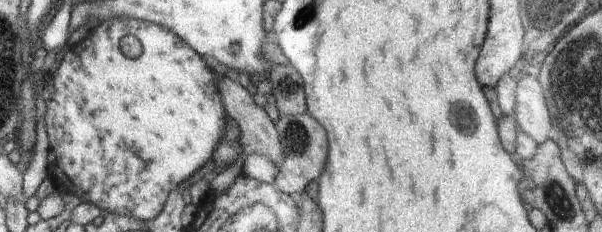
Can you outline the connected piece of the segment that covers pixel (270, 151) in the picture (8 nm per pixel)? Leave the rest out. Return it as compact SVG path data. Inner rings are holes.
M218 75L217 84L225 114L232 118L240 130L240 147L242 148L242 153L245 157L254 154L263 155L280 168L283 162L283 151L279 135L274 122L270 120L265 110L256 104L253 98L254 96L241 83L232 82L232 80Z

